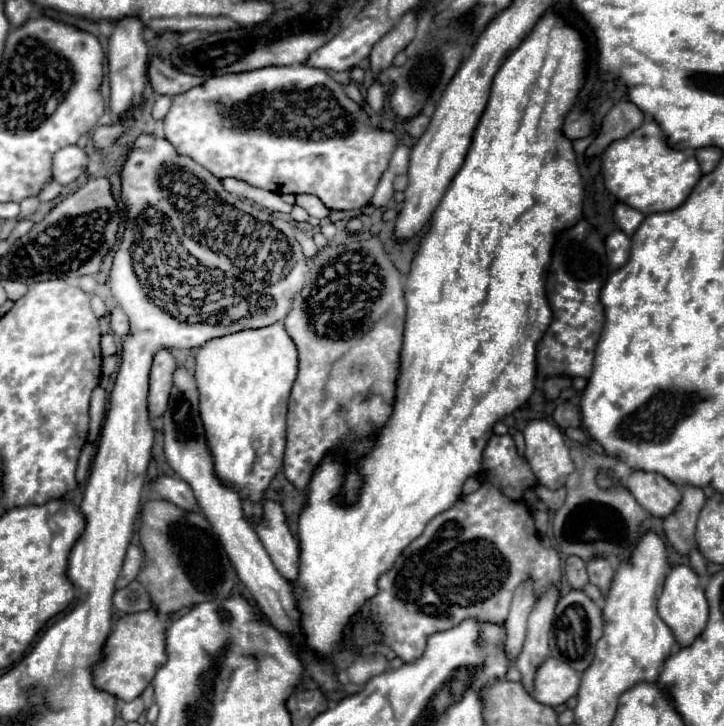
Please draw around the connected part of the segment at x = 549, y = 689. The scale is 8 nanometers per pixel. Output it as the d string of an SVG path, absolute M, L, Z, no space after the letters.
M550 657L536 673L532 697L542 705L558 707L576 695L578 685L580 677L576 675L576 671L572 671L568 663Z

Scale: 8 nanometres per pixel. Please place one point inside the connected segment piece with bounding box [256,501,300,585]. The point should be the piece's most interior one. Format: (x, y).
(273, 532)

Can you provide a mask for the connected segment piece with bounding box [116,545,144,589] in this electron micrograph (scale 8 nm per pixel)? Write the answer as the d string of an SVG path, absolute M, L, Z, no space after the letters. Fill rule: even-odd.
M130 545L128 547L128 553L126 553L126 561L124 561L124 567L122 567L122 573L118 577L118 583L116 587L122 589L126 587L128 583L132 583L142 567L142 561L144 561L144 555L142 555L142 549L138 545Z

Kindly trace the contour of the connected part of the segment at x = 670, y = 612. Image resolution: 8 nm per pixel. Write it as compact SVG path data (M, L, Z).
M678 565L670 571L670 575L666 577L666 583L664 583L664 591L658 599L658 615L672 629L676 643L680 647L692 645L696 641L696 637L704 631L706 621L708 621L708 601L706 601L706 595L700 587L700 579L694 573L694 569L690 569L686 565Z

